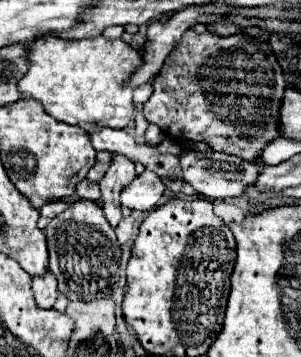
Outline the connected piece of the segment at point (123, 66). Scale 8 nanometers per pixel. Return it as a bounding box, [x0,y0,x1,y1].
[17,37,141,133]

